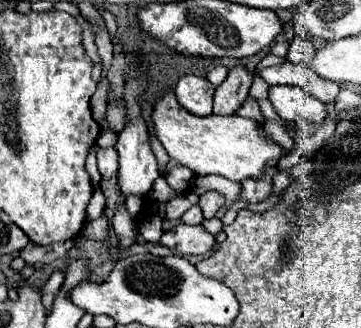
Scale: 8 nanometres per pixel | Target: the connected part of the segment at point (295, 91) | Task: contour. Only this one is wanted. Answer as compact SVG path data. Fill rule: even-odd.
M271 86L269 102L285 122L321 124L327 118L325 104L299 86Z

